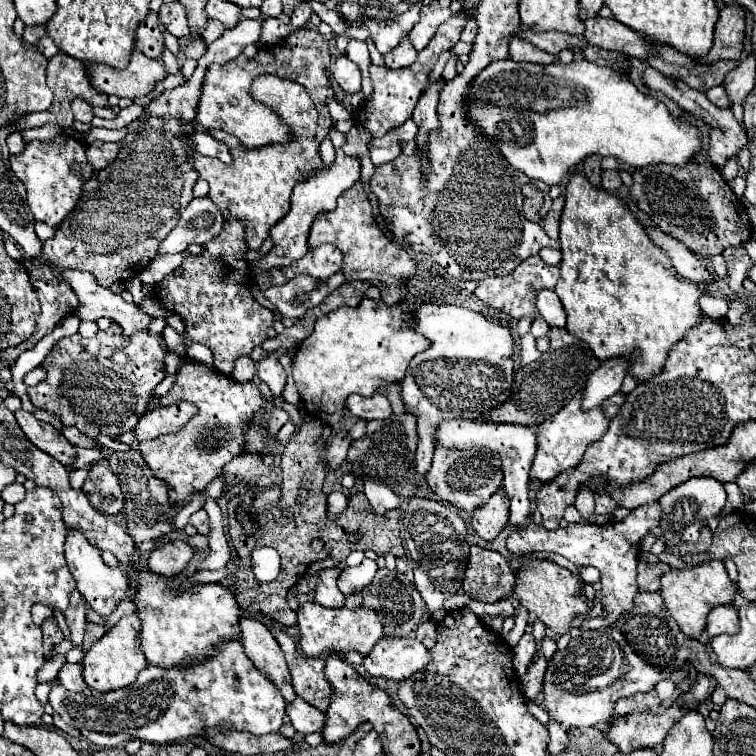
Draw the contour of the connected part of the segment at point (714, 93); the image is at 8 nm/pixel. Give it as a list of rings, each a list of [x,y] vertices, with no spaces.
[[[713,87],[713,89],[709,89],[709,91],[707,91],[707,99],[709,99],[713,105],[721,107],[721,109],[729,107],[729,99],[727,99],[727,93],[725,93],[725,87]]]

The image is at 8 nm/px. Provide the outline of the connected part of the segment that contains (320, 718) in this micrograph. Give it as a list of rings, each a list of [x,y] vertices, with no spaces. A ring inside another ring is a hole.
[[[295,697],[291,703],[287,703],[287,715],[289,715],[295,731],[299,731],[303,735],[321,731],[323,723],[325,723],[325,715],[301,697]]]

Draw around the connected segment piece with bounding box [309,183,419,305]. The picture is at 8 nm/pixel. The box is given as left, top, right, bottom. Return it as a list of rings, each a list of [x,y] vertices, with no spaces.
[[[355,183],[347,189],[337,203],[337,209],[321,213],[311,227],[309,233],[309,247],[319,247],[321,243],[333,243],[343,253],[343,273],[347,281],[369,281],[381,287],[381,301],[393,305],[403,301],[405,297],[405,283],[415,273],[417,257],[411,255],[405,247],[391,241],[377,225],[373,217],[371,203],[367,199],[367,191],[361,183]]]

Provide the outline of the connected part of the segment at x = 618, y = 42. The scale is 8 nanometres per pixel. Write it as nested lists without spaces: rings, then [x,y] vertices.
[[[591,17],[585,21],[585,33],[583,37],[601,49],[609,51],[621,51],[625,55],[639,55],[645,57],[645,45],[643,35],[629,29],[627,25],[615,21],[613,17]]]

